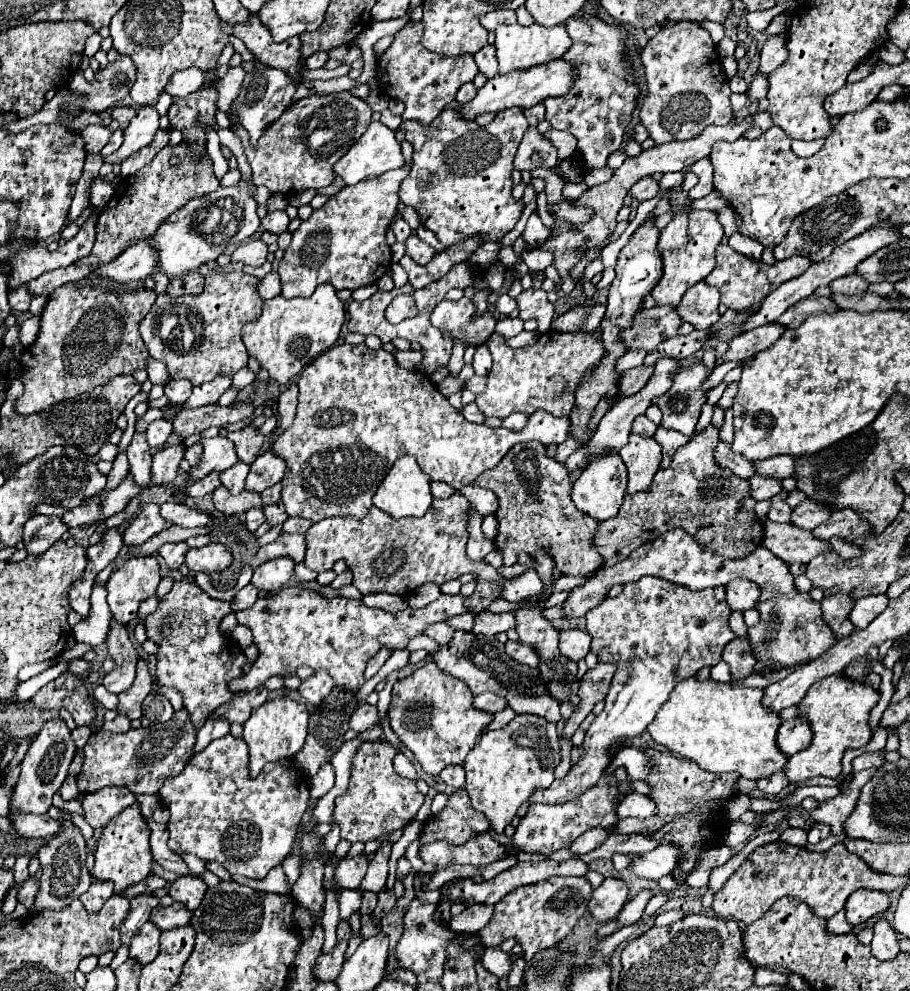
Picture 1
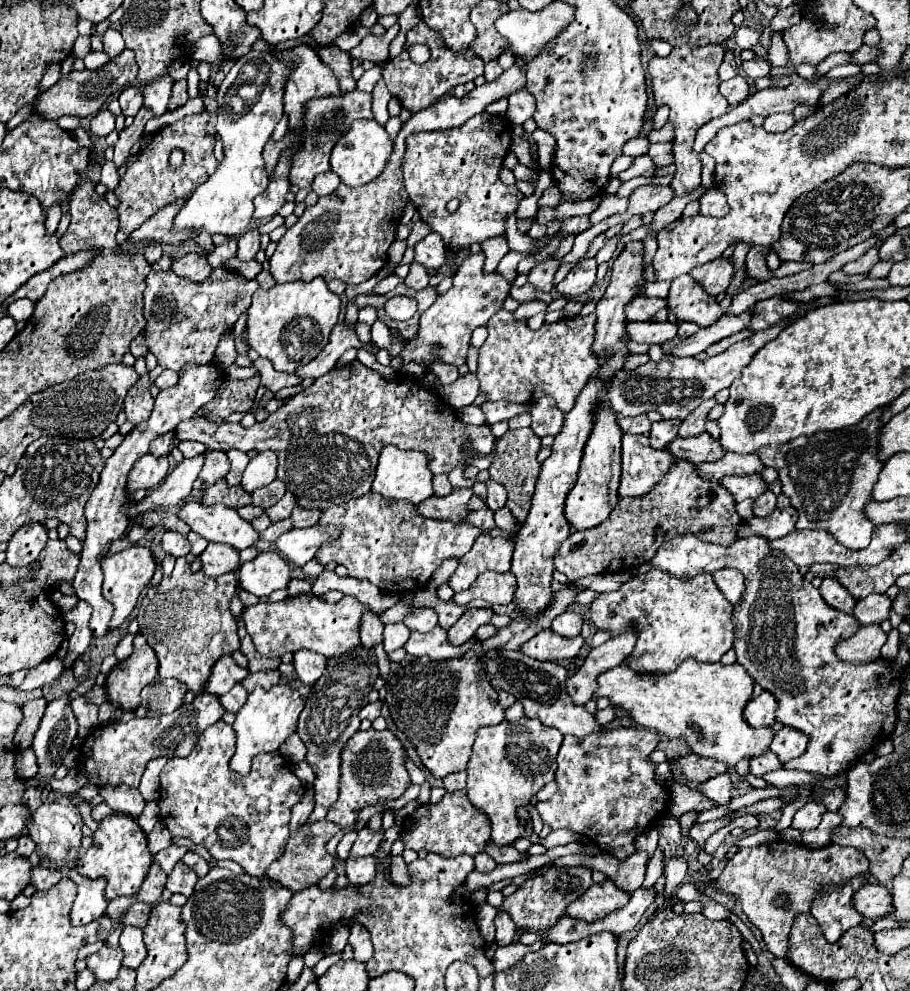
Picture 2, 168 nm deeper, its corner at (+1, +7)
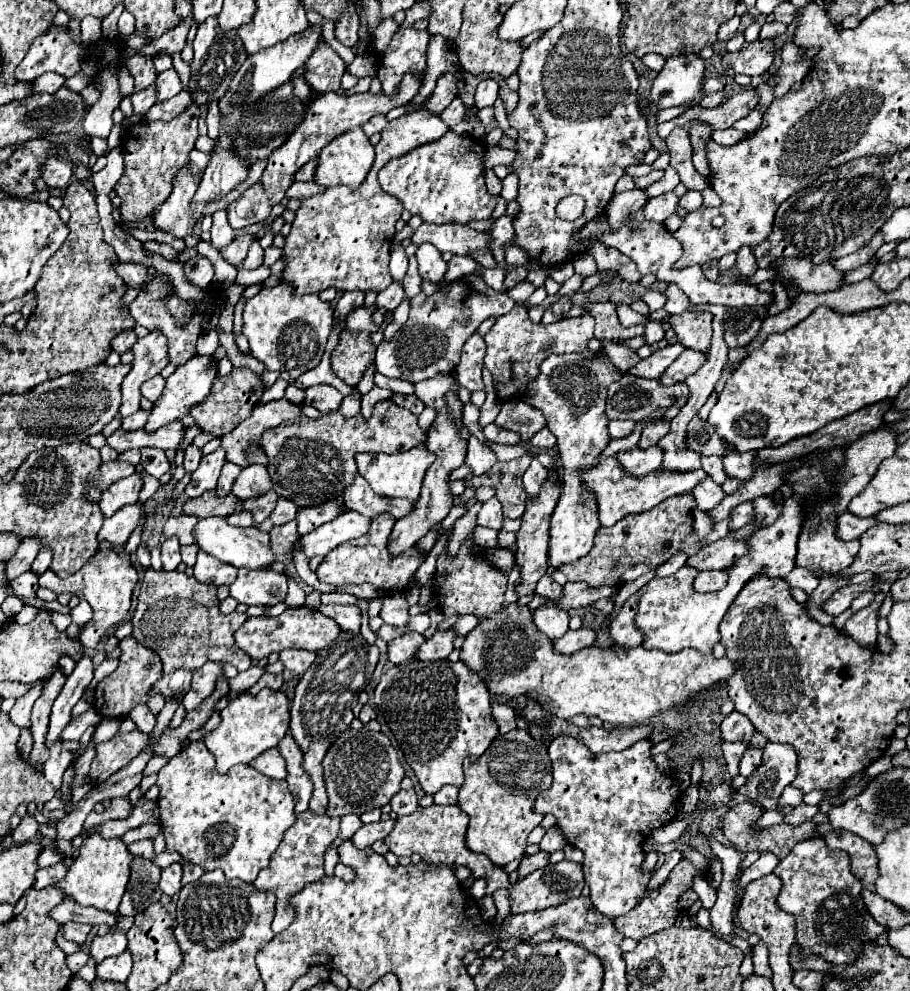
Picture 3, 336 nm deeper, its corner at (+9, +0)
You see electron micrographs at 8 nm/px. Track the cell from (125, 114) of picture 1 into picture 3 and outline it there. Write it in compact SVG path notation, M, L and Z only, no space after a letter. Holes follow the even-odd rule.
M133 54L133 56L127 60L125 66L127 66L127 70L131 72L131 76L135 78L135 88L137 88L137 90L147 88L147 86L157 78L157 72L155 72L155 66L153 66L153 56Z

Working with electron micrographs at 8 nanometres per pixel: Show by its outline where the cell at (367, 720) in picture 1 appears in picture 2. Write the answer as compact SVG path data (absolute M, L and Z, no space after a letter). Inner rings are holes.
M381 701L367 703L367 705L359 711L359 719L369 719L369 721L375 721L379 715L381 715Z

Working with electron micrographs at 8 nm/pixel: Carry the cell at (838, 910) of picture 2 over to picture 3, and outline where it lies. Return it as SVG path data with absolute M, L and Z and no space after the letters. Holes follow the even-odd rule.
M811 838L799 842L775 868L783 888L777 906L795 916L795 944L803 958L815 954L833 966L853 964L863 946L875 942L887 928L877 924L861 898L861 882L851 874L849 856L841 850L829 850L825 840Z

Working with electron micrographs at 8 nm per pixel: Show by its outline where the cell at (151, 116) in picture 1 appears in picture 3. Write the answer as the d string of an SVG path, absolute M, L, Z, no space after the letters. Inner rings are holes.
M169 68L169 70L165 70L157 76L157 100L159 102L167 100L167 98L173 98L181 90L183 90L183 86L181 86L179 74L173 68Z

